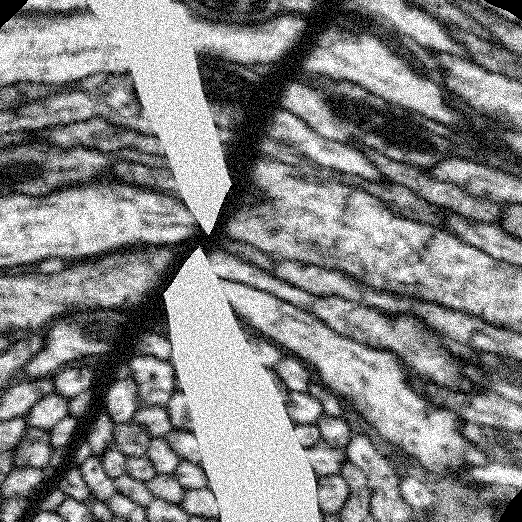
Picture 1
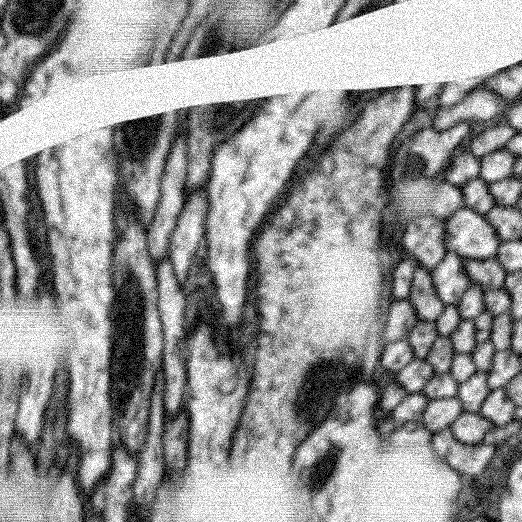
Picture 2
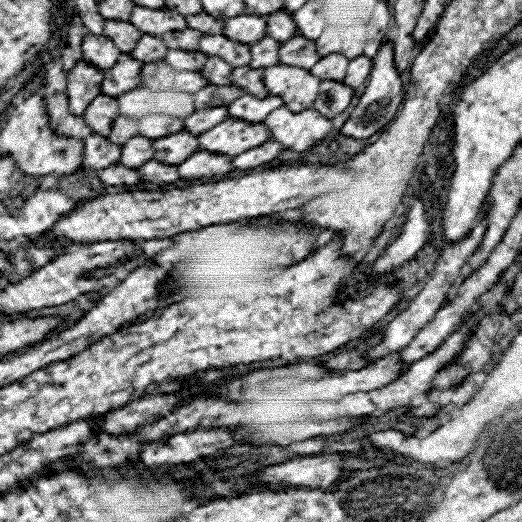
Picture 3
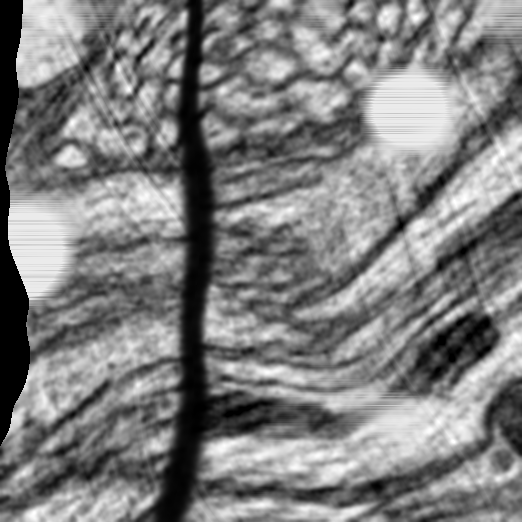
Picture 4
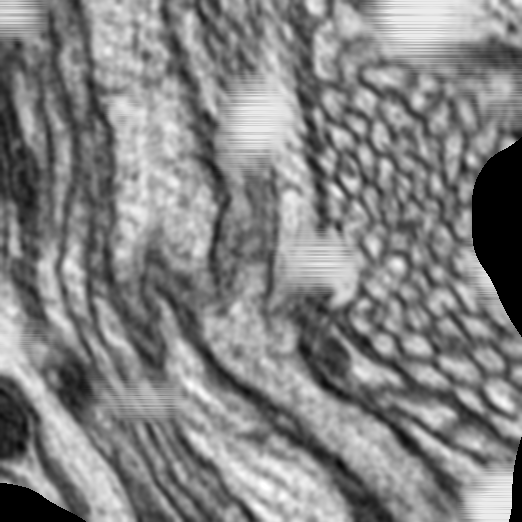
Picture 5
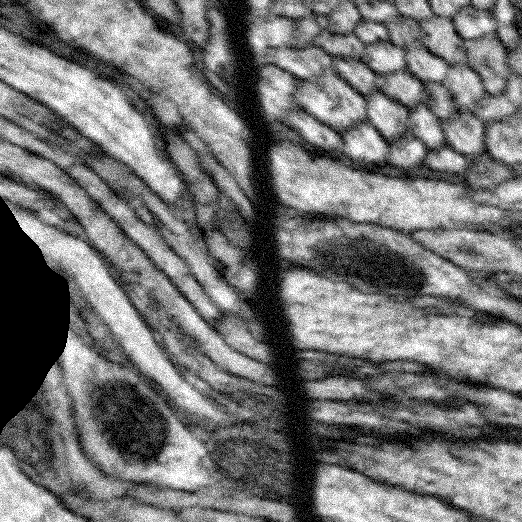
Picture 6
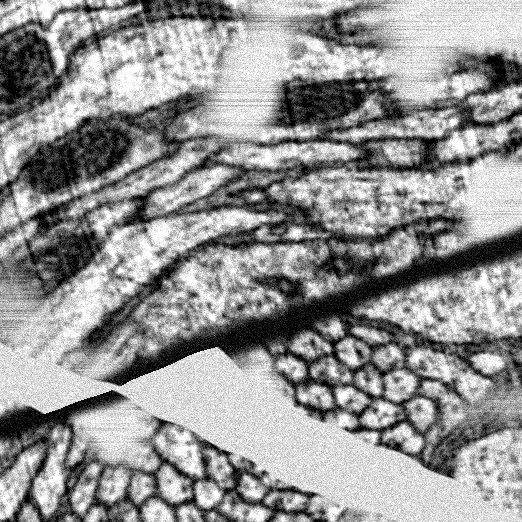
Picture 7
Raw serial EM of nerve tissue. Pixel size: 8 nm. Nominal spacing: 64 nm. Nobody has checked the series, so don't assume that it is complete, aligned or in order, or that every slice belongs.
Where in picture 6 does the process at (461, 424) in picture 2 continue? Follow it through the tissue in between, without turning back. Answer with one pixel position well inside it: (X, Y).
(486, 55)

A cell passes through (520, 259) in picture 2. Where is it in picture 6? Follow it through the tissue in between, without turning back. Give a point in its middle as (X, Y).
(292, 1)

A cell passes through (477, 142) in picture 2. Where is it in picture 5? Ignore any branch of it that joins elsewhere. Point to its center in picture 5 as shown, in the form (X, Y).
(427, 375)

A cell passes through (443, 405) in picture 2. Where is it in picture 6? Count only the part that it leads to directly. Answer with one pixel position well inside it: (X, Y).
(461, 85)

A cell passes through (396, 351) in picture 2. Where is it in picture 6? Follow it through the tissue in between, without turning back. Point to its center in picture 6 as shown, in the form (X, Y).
(409, 152)

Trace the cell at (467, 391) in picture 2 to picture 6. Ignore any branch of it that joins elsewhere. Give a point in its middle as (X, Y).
(438, 35)

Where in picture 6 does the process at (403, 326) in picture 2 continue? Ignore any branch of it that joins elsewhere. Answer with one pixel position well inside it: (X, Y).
(367, 143)

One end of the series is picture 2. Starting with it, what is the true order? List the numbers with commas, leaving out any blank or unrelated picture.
2, 7, 4, 1, 5, 3, 6

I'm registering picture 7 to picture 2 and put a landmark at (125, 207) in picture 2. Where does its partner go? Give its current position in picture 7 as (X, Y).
(187, 114)

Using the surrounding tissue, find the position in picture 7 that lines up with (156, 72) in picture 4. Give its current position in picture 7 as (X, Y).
(379, 407)

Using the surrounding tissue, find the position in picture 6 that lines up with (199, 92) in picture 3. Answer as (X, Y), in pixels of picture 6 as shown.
(364, 45)

